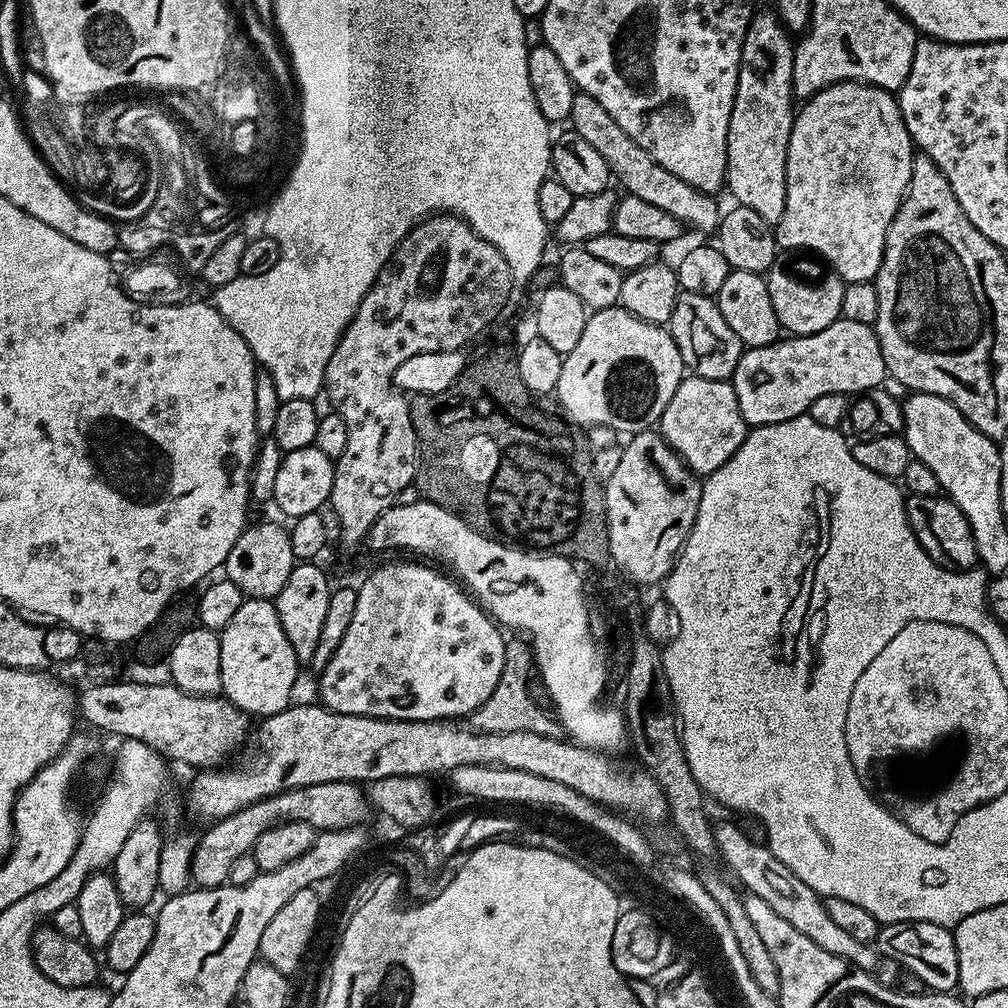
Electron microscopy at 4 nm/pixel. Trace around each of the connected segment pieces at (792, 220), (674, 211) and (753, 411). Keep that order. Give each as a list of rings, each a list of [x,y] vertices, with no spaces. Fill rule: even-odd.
[[[844,80],[841,84],[831,84],[822,91],[807,97],[795,113],[793,130],[790,134],[788,157],[786,158],[786,206],[780,222],[774,228],[777,245],[781,249],[809,248],[810,251],[825,256],[828,259],[825,261],[847,283],[875,281],[878,270],[882,266],[886,234],[890,230],[890,224],[894,222],[894,214],[898,214],[900,203],[904,200],[906,190],[910,186],[913,155],[914,145],[906,130],[906,122],[900,113],[900,101],[885,88],[879,88],[873,84],[859,84],[857,80]]]
[[[577,91],[570,128],[586,138],[586,142],[590,142],[590,146],[594,146],[594,150],[606,158],[609,173],[614,177],[615,183],[617,180],[624,187],[623,191],[627,195],[642,198],[642,202],[650,202],[650,206],[658,206],[658,210],[666,210],[666,214],[680,221],[681,225],[688,227],[689,224],[700,232],[712,234],[720,227],[722,208],[716,205],[717,197],[690,186],[690,182],[682,182],[682,178],[670,174],[666,166],[658,166],[658,162],[654,162],[654,158],[650,158],[642,146],[635,144],[630,134],[626,134],[626,130],[614,122],[614,118],[610,118],[609,112],[602,107],[602,102],[598,102],[598,98],[590,98],[590,94]]]
[[[841,318],[826,326],[826,330],[818,330],[818,334],[781,338],[770,346],[741,351],[736,373],[732,375],[730,382],[736,391],[742,418],[749,426],[759,426],[786,422],[795,416],[805,415],[814,398],[822,398],[822,394],[864,394],[881,387],[884,380],[884,359],[875,331],[862,322],[850,322]]]

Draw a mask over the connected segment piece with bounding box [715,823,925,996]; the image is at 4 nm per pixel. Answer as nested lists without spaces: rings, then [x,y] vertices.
[[[717,823],[715,830],[720,860],[728,863],[729,870],[727,869],[727,871],[745,889],[748,887],[747,891],[751,895],[762,898],[762,902],[766,902],[766,906],[770,906],[770,910],[774,910],[774,914],[778,914],[778,918],[786,918],[786,922],[790,922],[790,926],[794,926],[794,930],[798,930],[798,934],[806,934],[806,938],[810,938],[810,942],[822,946],[822,950],[830,950],[830,954],[848,961],[855,968],[862,969],[879,984],[885,984],[887,988],[894,988],[897,992],[905,992],[911,996],[919,996],[925,991],[924,983],[895,956],[882,954],[875,943],[863,944],[858,942],[858,938],[846,934],[830,918],[827,903],[821,896],[810,886],[806,886],[806,882],[802,882],[802,878],[798,878],[798,874],[794,874],[794,870],[790,870],[790,866],[786,866],[786,862],[778,859],[767,843],[760,841],[759,844],[758,841],[751,840],[736,824]]]

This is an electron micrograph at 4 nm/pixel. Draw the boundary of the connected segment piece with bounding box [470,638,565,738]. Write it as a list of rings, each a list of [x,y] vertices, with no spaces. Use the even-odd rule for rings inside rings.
[[[512,638],[504,645],[504,665],[502,674],[498,674],[498,686],[494,686],[494,694],[478,706],[470,717],[471,727],[478,732],[493,732],[494,734],[506,734],[507,732],[529,732],[530,734],[542,734],[543,736],[555,736],[557,738],[565,735],[564,728],[555,715],[543,712],[536,705],[532,697],[532,676],[534,680],[534,668],[530,661],[534,653],[529,641],[524,638]]]

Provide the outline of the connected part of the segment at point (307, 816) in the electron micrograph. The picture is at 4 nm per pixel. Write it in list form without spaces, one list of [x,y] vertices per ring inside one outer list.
[[[350,781],[322,782],[320,785],[286,789],[285,792],[256,801],[215,821],[205,830],[204,837],[195,841],[190,869],[191,883],[202,888],[220,887],[228,879],[230,865],[237,858],[242,858],[242,854],[251,852],[262,833],[276,824],[297,820],[317,830],[355,828],[365,823],[363,820],[367,818],[368,812],[370,805],[365,789],[359,783]]]

